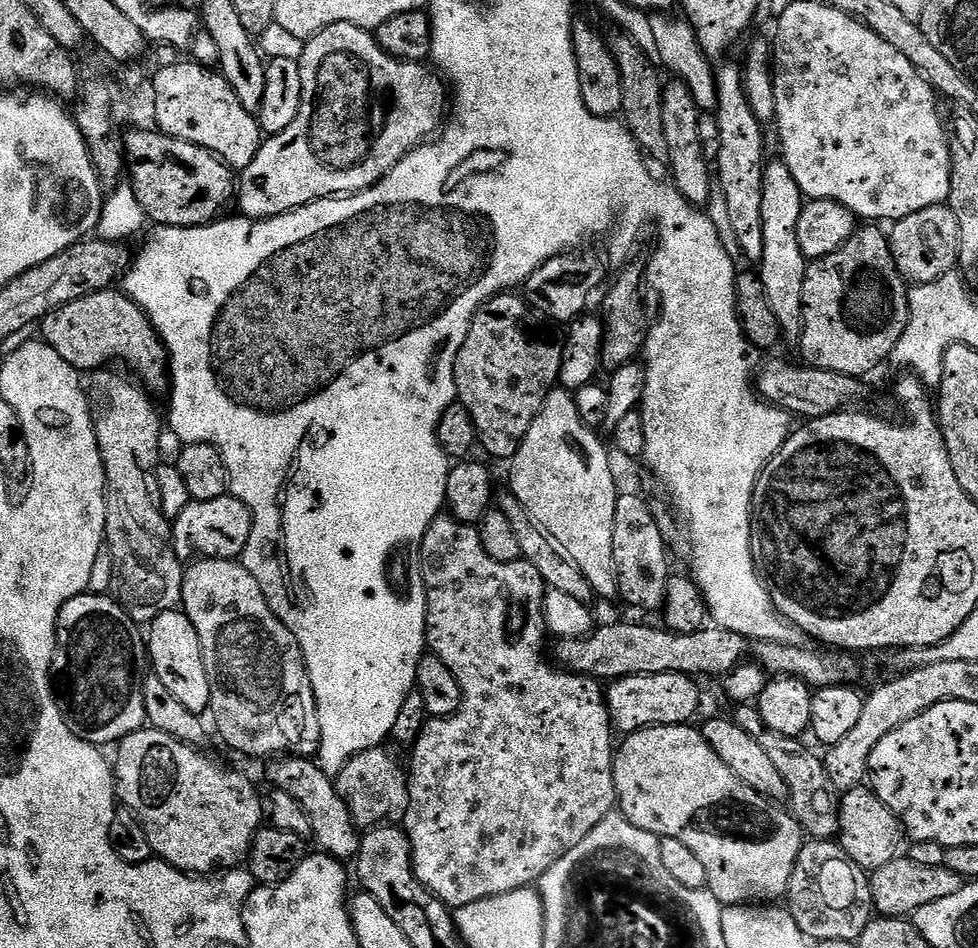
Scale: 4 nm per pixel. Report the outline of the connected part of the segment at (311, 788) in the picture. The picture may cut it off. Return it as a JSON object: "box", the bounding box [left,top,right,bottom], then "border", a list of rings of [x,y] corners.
{"box":[268,755,361,862],"border":[[[281,755],[273,759],[268,768],[268,780],[273,789],[290,794],[312,823],[312,835],[321,853],[332,856],[341,862],[348,862],[360,850],[361,833],[346,810],[346,802],[338,794],[333,777],[327,776],[315,759],[306,756]]]}

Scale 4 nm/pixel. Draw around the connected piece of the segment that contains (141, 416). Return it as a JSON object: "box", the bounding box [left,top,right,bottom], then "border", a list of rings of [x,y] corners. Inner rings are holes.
{"box":[86,370,185,626],"border":[[[96,370],[91,373],[90,379],[87,381],[86,391],[88,394],[88,405],[92,411],[92,421],[96,427],[96,437],[98,438],[98,450],[102,454],[102,462],[104,463],[104,473],[108,479],[108,509],[106,510],[106,549],[113,558],[113,574],[114,596],[120,601],[120,605],[130,614],[130,618],[141,626],[151,625],[154,618],[158,618],[158,614],[163,612],[171,612],[180,604],[180,595],[182,594],[182,582],[184,581],[185,565],[176,556],[176,551],[172,545],[172,524],[169,517],[164,515],[164,511],[160,509],[160,495],[158,494],[158,482],[156,481],[156,466],[161,459],[160,456],[160,424],[162,428],[162,416],[156,413],[156,408],[152,405],[153,397],[135,379],[127,380],[124,376],[112,372],[116,370]]]}

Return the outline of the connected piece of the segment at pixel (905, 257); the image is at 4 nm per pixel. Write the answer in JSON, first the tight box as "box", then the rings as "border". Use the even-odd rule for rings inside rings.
{"box":[891,203,960,285],"border":[[[947,203],[918,210],[918,214],[910,214],[891,225],[894,262],[909,285],[934,282],[957,267],[960,258],[959,229],[958,218],[954,218],[954,210]]]}

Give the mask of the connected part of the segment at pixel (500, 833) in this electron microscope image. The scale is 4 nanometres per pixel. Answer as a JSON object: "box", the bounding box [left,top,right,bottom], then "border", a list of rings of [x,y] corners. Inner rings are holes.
{"box":[403,514,617,910],"border":[[[441,514],[432,518],[430,526],[424,537],[418,542],[420,548],[420,572],[419,579],[424,581],[426,590],[426,602],[428,613],[426,614],[426,637],[427,647],[431,655],[442,658],[450,674],[458,678],[458,686],[462,690],[462,702],[460,709],[453,716],[446,718],[432,718],[424,725],[420,735],[416,737],[416,743],[411,745],[412,768],[408,772],[408,789],[410,790],[410,806],[403,822],[403,829],[408,833],[408,841],[412,847],[412,872],[439,898],[449,909],[455,910],[466,906],[470,902],[478,902],[482,898],[490,898],[498,894],[513,892],[519,888],[527,888],[535,885],[602,818],[613,815],[617,807],[616,783],[612,773],[614,759],[614,729],[612,719],[608,713],[606,692],[601,681],[594,680],[590,676],[577,676],[575,672],[567,671],[555,663],[548,664],[544,657],[544,594],[546,585],[542,574],[530,566],[523,558],[507,564],[506,562],[494,562],[486,550],[482,550],[479,527],[462,524],[455,520],[451,514]]]}

